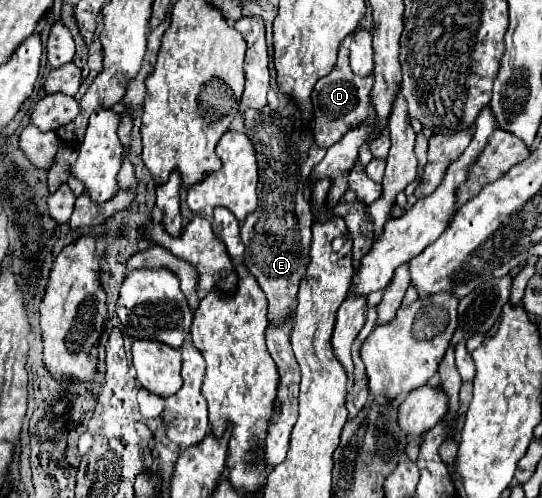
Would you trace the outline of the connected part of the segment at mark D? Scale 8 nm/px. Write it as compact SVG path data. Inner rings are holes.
M340 46L336 67L322 77L312 91L312 111L314 111L314 139L318 147L332 147L344 137L350 129L360 125L364 119L372 117L370 89L372 77L358 77L352 73L349 65L349 50Z

